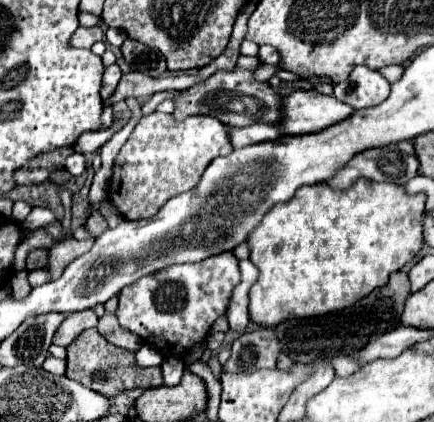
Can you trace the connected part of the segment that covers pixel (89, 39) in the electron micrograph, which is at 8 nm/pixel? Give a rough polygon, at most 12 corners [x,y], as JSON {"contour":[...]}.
{"contour":[[77,28],[71,46],[91,48],[103,40],[103,28]]}

